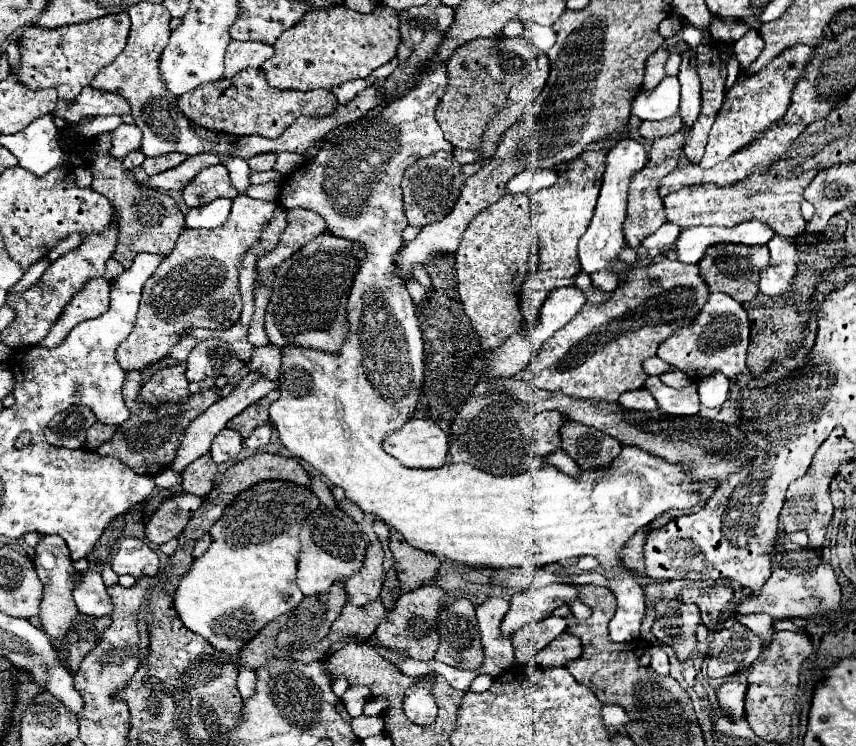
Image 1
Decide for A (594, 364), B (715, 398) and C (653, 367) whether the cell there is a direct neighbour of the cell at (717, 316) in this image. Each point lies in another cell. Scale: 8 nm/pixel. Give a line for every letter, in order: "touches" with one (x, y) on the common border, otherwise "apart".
A: touches (684, 326)
B: touches (713, 374)
C: touches (665, 361)

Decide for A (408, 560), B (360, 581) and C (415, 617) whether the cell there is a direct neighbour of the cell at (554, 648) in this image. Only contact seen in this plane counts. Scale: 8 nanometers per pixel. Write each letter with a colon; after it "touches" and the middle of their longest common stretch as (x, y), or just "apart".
A: apart
B: apart
C: apart

